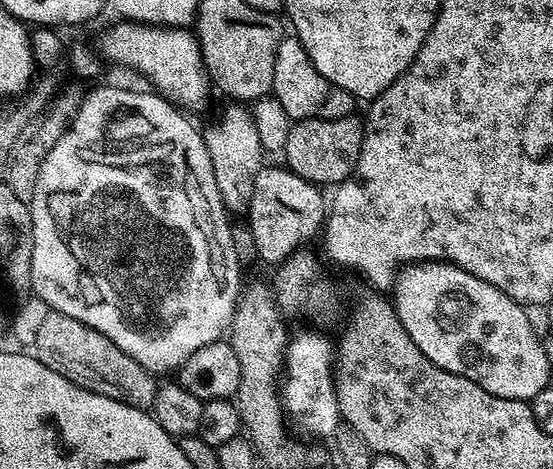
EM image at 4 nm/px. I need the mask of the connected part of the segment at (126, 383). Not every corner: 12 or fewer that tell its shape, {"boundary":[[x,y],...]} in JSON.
{"boundary":[[49,310],[30,353],[78,388],[151,411],[157,379]]}

